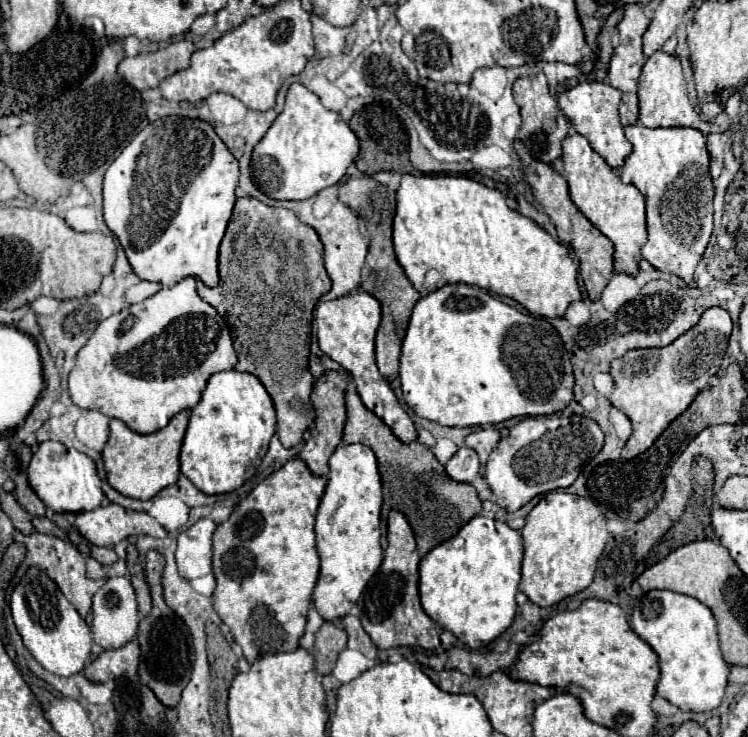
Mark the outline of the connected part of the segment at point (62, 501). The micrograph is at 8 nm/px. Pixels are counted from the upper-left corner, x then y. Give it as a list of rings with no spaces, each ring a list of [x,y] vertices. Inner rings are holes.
[[[46,441],[38,445],[38,451],[34,453],[28,467],[28,481],[36,495],[42,499],[42,503],[56,513],[92,511],[100,507],[104,499],[96,463],[88,455],[76,451],[74,447],[68,449],[64,443],[58,441]]]

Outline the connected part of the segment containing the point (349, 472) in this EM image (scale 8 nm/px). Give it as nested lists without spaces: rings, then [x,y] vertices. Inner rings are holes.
[[[362,443],[338,445],[330,457],[328,485],[316,513],[320,577],[312,601],[326,621],[336,621],[350,611],[384,559],[380,544],[381,507],[382,481],[374,451]]]

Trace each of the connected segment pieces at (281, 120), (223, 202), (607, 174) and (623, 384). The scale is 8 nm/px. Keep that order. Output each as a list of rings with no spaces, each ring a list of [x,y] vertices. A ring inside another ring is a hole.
[[[292,83],[286,95],[284,111],[278,115],[278,119],[272,123],[264,139],[254,147],[252,153],[252,181],[254,185],[268,195],[270,199],[308,199],[316,195],[318,191],[336,185],[344,175],[350,163],[358,157],[358,137],[352,133],[352,129],[346,125],[346,121],[334,113],[328,111],[320,99],[308,91],[300,83]]]
[[[186,117],[158,119],[158,121],[150,123],[150,125],[146,125],[132,139],[132,143],[120,153],[120,157],[108,167],[108,171],[104,175],[104,221],[110,227],[110,231],[118,237],[118,241],[122,243],[122,247],[126,251],[126,257],[128,257],[134,273],[140,279],[158,281],[162,285],[174,285],[174,283],[182,281],[184,277],[192,275],[192,277],[202,279],[208,287],[216,287],[220,283],[220,277],[218,277],[218,247],[220,247],[220,241],[224,237],[226,225],[228,225],[228,221],[232,217],[232,209],[234,209],[234,203],[236,203],[234,191],[238,187],[238,173],[240,173],[238,159],[234,159],[230,149],[222,143],[222,139],[218,139],[214,127],[210,123],[206,123],[206,121],[200,121],[200,119],[186,119]]]
[[[572,133],[562,141],[562,161],[572,201],[590,219],[590,223],[598,227],[616,247],[614,271],[636,275],[638,261],[642,259],[640,249],[646,243],[644,195],[634,185],[624,185],[618,173],[608,167],[608,163],[590,147],[588,139],[580,133]]]
[[[710,307],[702,313],[700,321],[674,343],[660,349],[634,349],[612,361],[610,375],[614,377],[614,393],[610,395],[610,403],[632,421],[632,435],[622,449],[622,459],[634,459],[644,453],[708,385],[708,379],[716,375],[722,363],[730,331],[732,319],[728,311]]]

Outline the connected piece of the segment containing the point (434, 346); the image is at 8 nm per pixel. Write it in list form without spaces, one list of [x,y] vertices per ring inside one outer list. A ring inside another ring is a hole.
[[[466,283],[444,285],[414,305],[400,355],[400,381],[404,401],[418,417],[448,427],[496,425],[522,415],[550,415],[572,401],[574,387],[570,357],[546,319],[520,313],[486,289]]]

